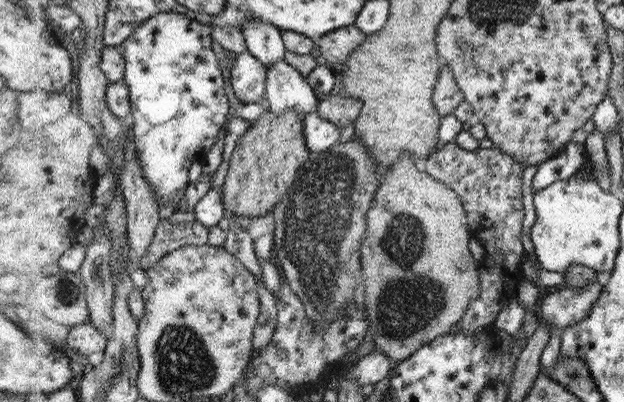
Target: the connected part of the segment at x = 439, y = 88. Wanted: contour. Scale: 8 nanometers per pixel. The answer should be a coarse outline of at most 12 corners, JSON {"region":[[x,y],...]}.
{"region":[[445,66],[432,93],[440,114],[453,114],[464,100],[455,75]]}

